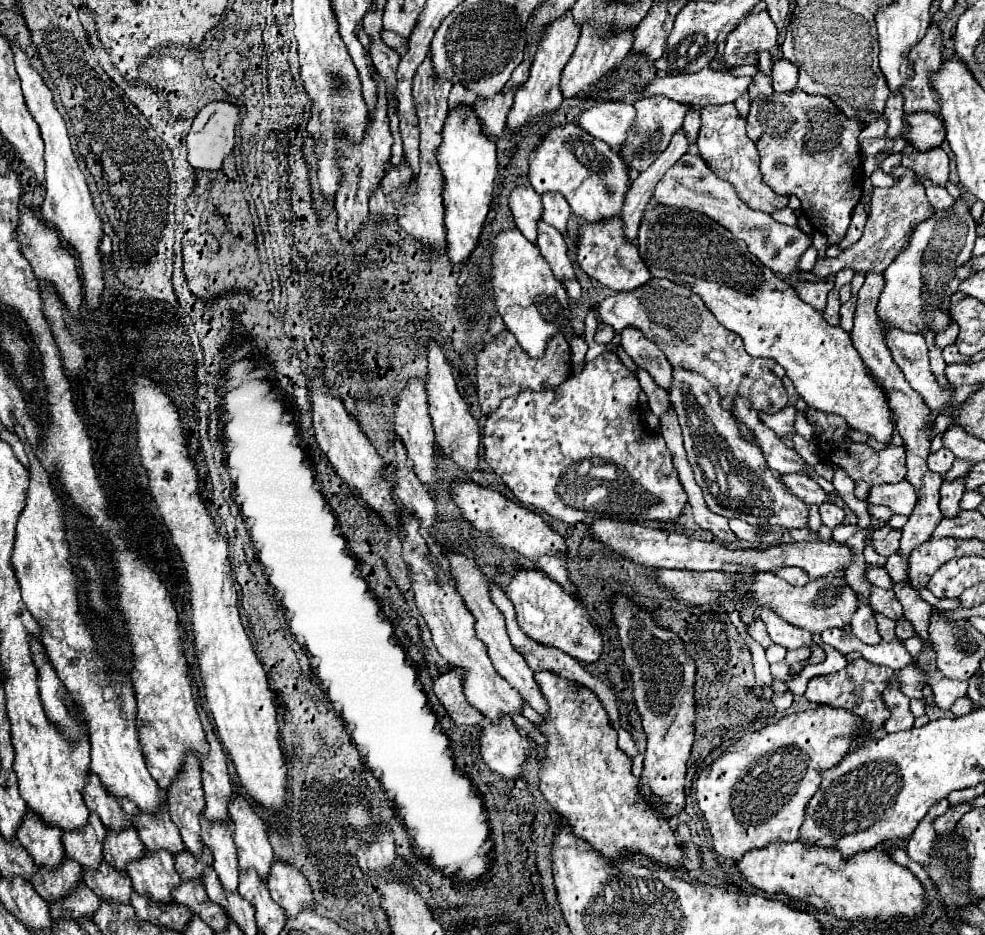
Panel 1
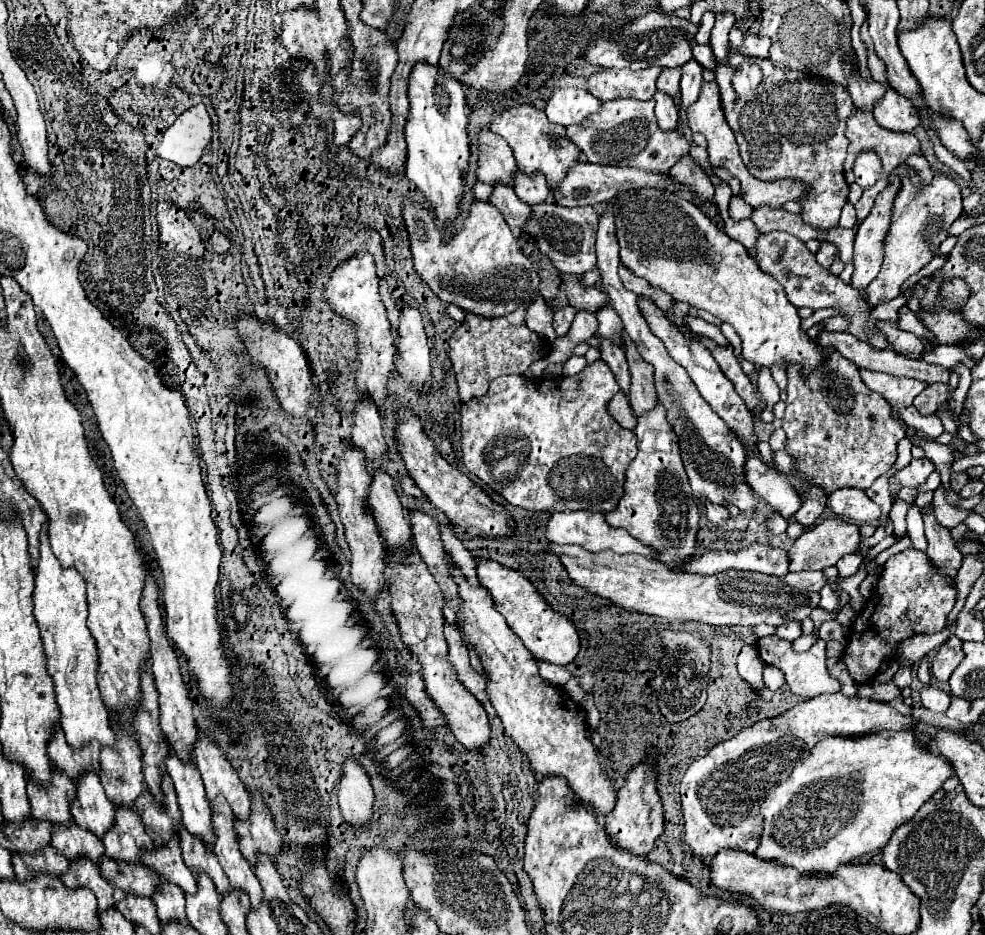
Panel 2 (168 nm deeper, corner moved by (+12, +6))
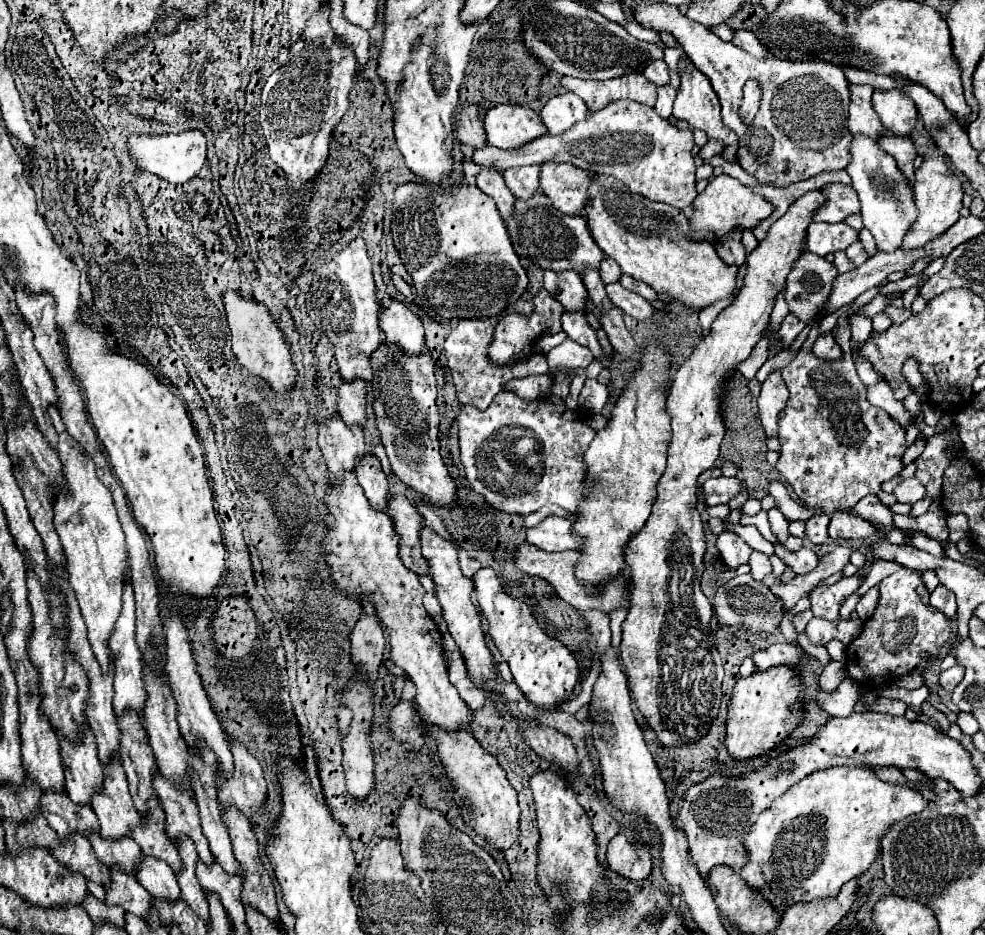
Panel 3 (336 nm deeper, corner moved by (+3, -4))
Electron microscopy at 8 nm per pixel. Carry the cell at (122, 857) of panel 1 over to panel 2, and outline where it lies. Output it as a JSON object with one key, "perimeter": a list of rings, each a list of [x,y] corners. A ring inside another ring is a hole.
{"perimeter":[[[83,772],[79,776],[75,804],[71,808],[73,820],[81,826],[103,838],[115,820],[115,808],[107,800],[97,772]]]}

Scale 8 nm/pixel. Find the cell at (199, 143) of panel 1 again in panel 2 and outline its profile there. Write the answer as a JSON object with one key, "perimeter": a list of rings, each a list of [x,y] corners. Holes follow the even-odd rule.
{"perimeter":[[[197,104],[165,130],[155,156],[169,160],[177,166],[195,166],[203,154],[203,148],[211,142],[211,118],[205,104]]]}

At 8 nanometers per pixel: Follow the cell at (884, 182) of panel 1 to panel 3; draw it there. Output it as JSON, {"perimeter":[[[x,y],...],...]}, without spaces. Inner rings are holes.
{"perimeter":[[[856,136],[852,140],[852,162],[846,166],[846,172],[852,178],[852,186],[860,196],[862,202],[862,220],[864,226],[870,230],[880,230],[874,232],[876,238],[876,246],[884,252],[892,252],[900,248],[900,242],[904,238],[904,230],[908,230],[908,226],[912,224],[912,218],[916,218],[916,210],[914,210],[914,200],[912,200],[912,190],[910,186],[904,182],[904,176],[900,174],[896,160],[884,152],[876,142],[872,142],[872,138],[866,136]],[[890,226],[898,226],[896,230],[896,238],[892,242],[878,242],[884,236],[884,228]]]}

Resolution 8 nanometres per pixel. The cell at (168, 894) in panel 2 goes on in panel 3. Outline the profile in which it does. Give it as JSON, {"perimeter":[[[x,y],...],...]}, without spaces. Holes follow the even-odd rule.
{"perimeter":[[[144,856],[144,864],[140,866],[136,880],[154,896],[166,902],[180,900],[180,886],[176,882],[176,874],[166,862],[156,862],[156,858]]]}

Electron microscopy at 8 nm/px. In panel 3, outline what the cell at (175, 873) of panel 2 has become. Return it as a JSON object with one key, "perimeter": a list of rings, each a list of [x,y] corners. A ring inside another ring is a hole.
{"perimeter":[[[152,800],[148,802],[148,808],[150,816],[144,820],[144,826],[140,826],[136,834],[132,834],[132,838],[136,840],[136,844],[140,844],[144,856],[168,862],[168,866],[174,872],[184,870],[184,862],[176,850],[176,844],[166,834],[166,816],[162,806],[156,800]]]}

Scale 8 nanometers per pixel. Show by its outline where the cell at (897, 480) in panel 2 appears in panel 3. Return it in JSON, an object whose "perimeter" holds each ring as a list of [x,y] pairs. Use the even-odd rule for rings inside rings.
{"perimeter":[[[906,478],[904,482],[900,482],[894,490],[898,502],[906,502],[906,504],[916,504],[918,500],[922,500],[926,496],[926,488],[918,478]]]}

